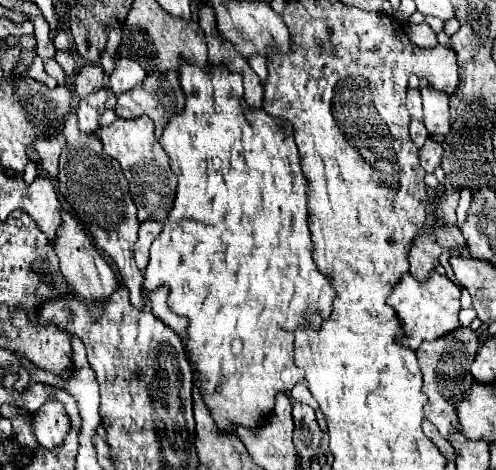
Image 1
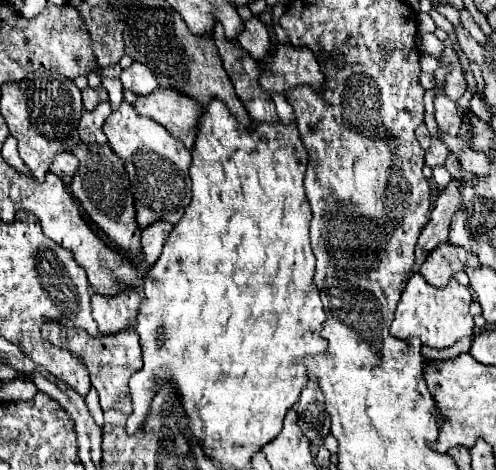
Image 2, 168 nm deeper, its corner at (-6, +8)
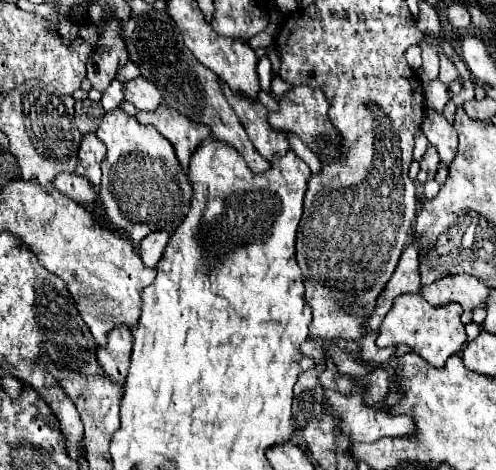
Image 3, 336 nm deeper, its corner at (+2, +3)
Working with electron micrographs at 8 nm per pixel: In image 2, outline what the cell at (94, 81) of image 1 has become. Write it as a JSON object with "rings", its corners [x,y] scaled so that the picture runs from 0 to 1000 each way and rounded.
{"rings":[[[202,183],[202,187],[173,187],[165,191],[165,213],[169,213],[169,230],[190,230],[194,221],[218,213],[218,196]]]}

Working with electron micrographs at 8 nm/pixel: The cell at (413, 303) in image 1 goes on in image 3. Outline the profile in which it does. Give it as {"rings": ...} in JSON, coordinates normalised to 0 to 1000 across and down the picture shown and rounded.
{"rings":[[[847,623],[843,628],[806,628],[798,632],[786,666],[770,683],[762,700],[762,738],[798,738],[798,734],[823,734],[835,751],[843,751],[855,768],[863,768],[871,781],[891,785],[899,764],[927,751],[940,734],[940,709],[935,687],[927,683],[931,653],[919,645],[903,645],[891,653],[871,653]]]}

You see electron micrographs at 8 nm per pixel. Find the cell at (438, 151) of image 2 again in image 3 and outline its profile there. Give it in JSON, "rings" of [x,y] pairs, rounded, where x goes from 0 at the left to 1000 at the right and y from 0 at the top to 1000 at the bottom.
{"rings":[[[867,309],[867,317],[855,326],[855,334],[847,338],[847,389],[859,389],[859,381],[875,381],[875,372],[879,372],[879,364],[883,364],[883,326],[879,326],[879,317]]]}

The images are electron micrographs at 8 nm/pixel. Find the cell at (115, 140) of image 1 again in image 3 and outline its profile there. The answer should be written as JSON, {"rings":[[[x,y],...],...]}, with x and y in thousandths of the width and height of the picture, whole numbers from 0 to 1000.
{"rings":[[[242,228],[210,245],[194,279],[194,291],[214,309],[214,338],[206,343],[206,389],[198,398],[198,423],[202,436],[210,440],[218,470],[226,470],[226,479],[246,487],[266,509],[270,526],[278,526],[282,513],[310,491],[351,496],[371,470],[371,462],[379,457],[383,428],[387,428],[387,398],[375,372],[367,368],[363,347],[355,343],[355,326],[343,300],[323,291],[323,283],[306,274],[306,266],[282,266],[270,249],[254,245],[250,232]]]}

